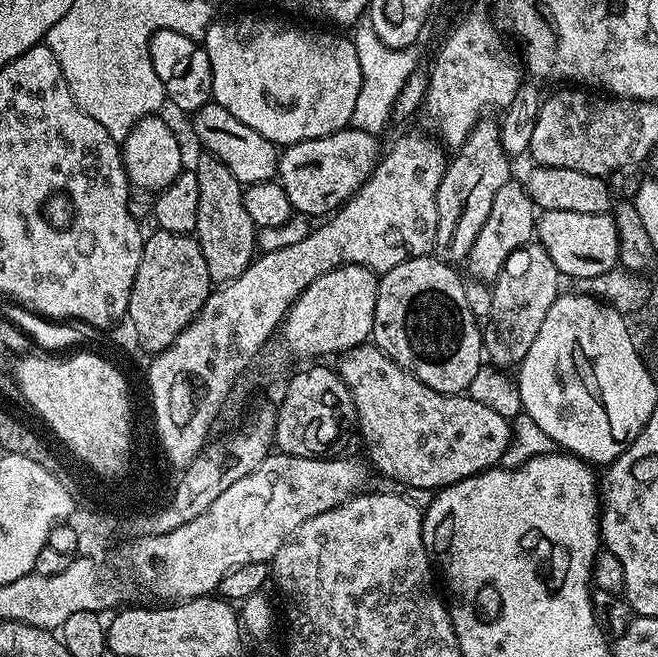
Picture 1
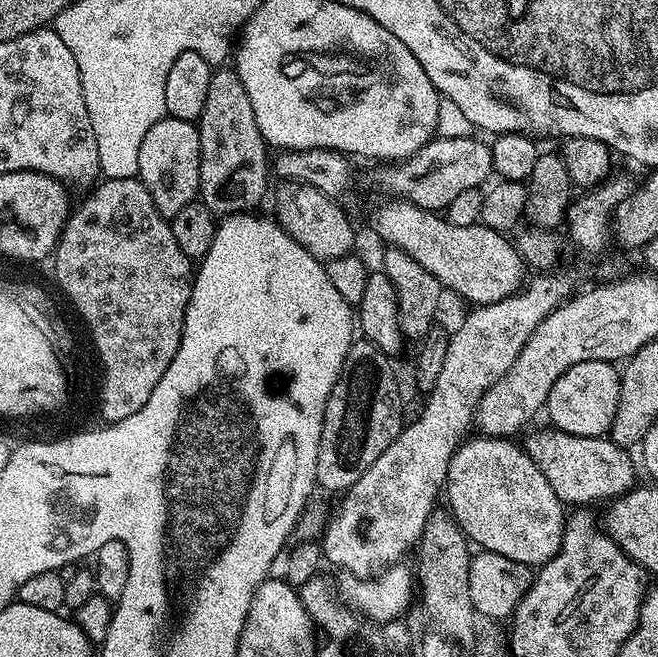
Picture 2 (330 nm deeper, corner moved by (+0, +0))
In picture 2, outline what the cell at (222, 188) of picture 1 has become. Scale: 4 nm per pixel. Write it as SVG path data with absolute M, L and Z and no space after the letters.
M228 66L221 67L219 70L213 71L210 78L210 90L206 90L206 106L202 110L198 121L200 130L200 190L199 199L211 212L216 213L217 217L234 216L237 212L252 212L255 204L264 196L264 191L268 188L268 172L270 176L270 156L268 160L269 149L266 147L262 134L258 130L258 122L254 122L254 106L250 106L250 97L246 94L246 86L242 86L242 78L238 78L238 74Z

